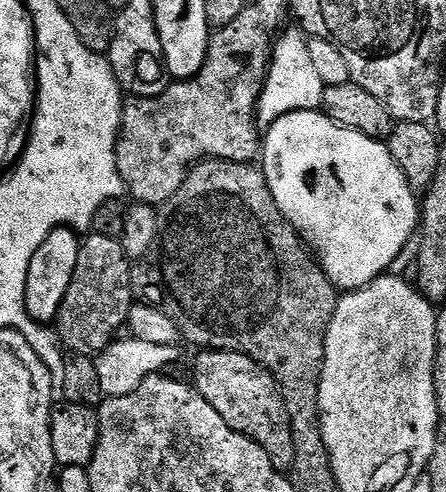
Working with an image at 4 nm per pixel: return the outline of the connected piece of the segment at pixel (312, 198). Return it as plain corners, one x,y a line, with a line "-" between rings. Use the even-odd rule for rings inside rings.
296,111
287,113
276,119
274,123
268,124
266,133
263,135
263,159
265,155
265,167
263,174
271,193
275,197
275,205
281,210
282,217
289,222
290,228
301,236
302,240
311,248
312,254
316,256
321,264
321,270
329,280
332,281
338,292
348,293
365,287
371,281
375,281
380,275
386,274
392,268
395,257
408,245
419,231
419,199
407,177
399,169
399,165
391,157
388,146
380,139
372,139
363,133
353,131
350,127
340,127
334,119
316,111

